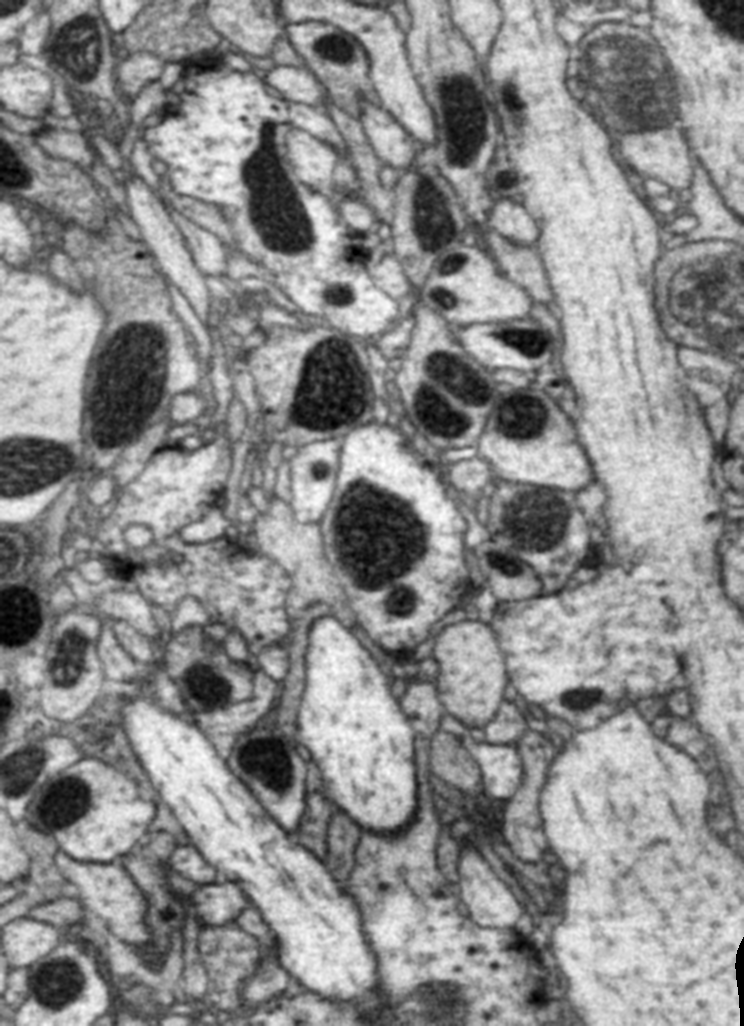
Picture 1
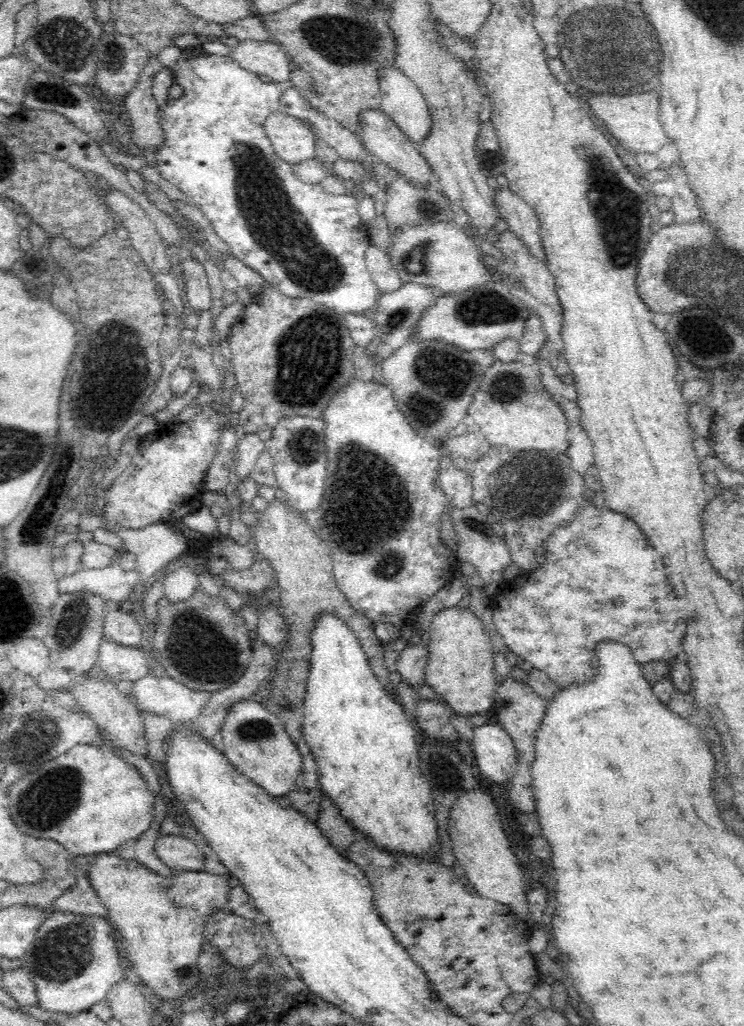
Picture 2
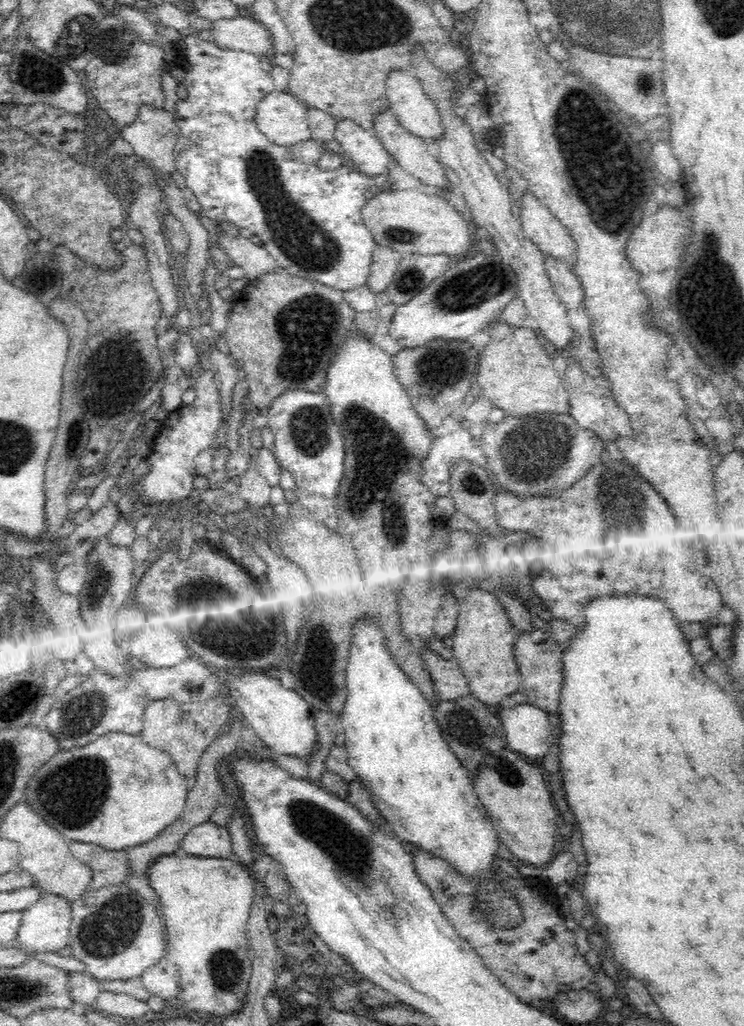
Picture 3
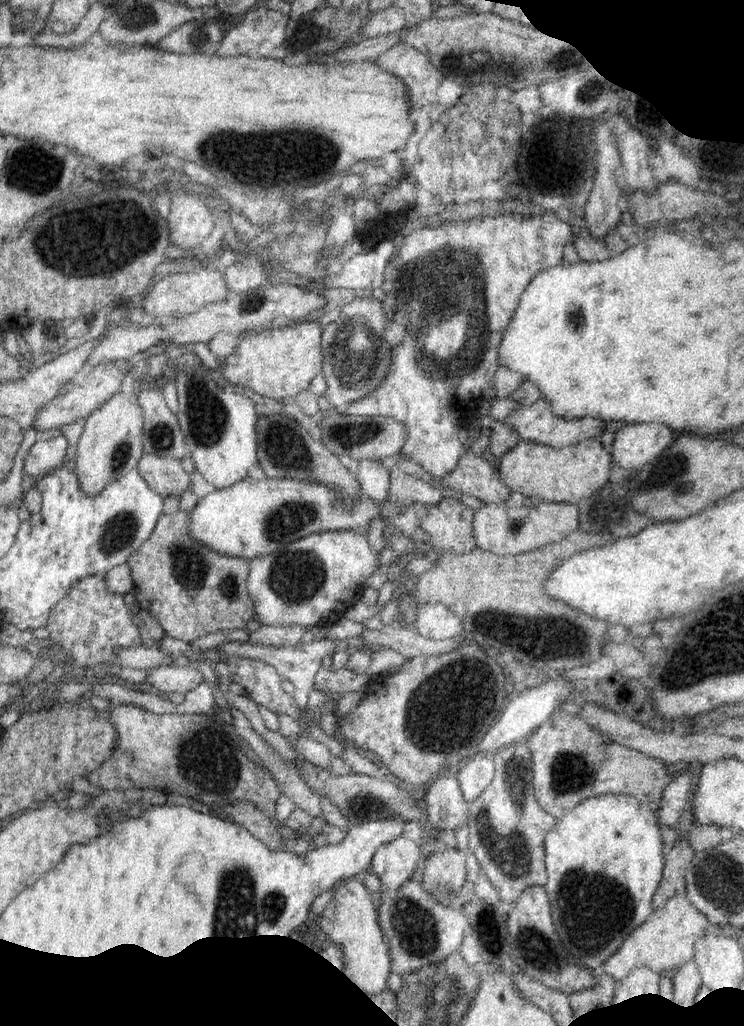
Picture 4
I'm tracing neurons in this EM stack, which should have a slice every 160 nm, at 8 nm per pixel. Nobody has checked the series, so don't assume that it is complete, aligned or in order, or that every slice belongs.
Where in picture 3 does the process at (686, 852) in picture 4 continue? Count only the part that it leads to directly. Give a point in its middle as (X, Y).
(109, 868)

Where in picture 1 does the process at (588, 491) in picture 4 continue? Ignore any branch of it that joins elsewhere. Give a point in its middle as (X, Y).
(472, 678)

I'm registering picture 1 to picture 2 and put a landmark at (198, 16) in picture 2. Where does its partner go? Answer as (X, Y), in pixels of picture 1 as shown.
(215, 34)

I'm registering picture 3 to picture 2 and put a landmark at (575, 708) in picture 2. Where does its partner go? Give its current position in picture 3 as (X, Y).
(608, 677)

